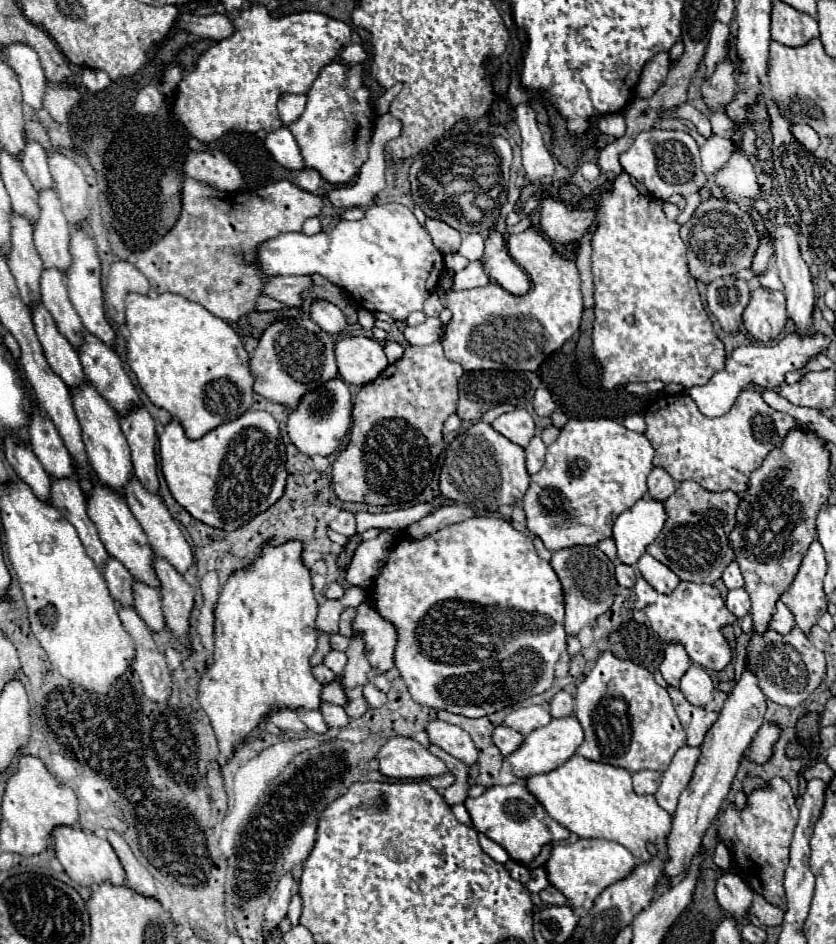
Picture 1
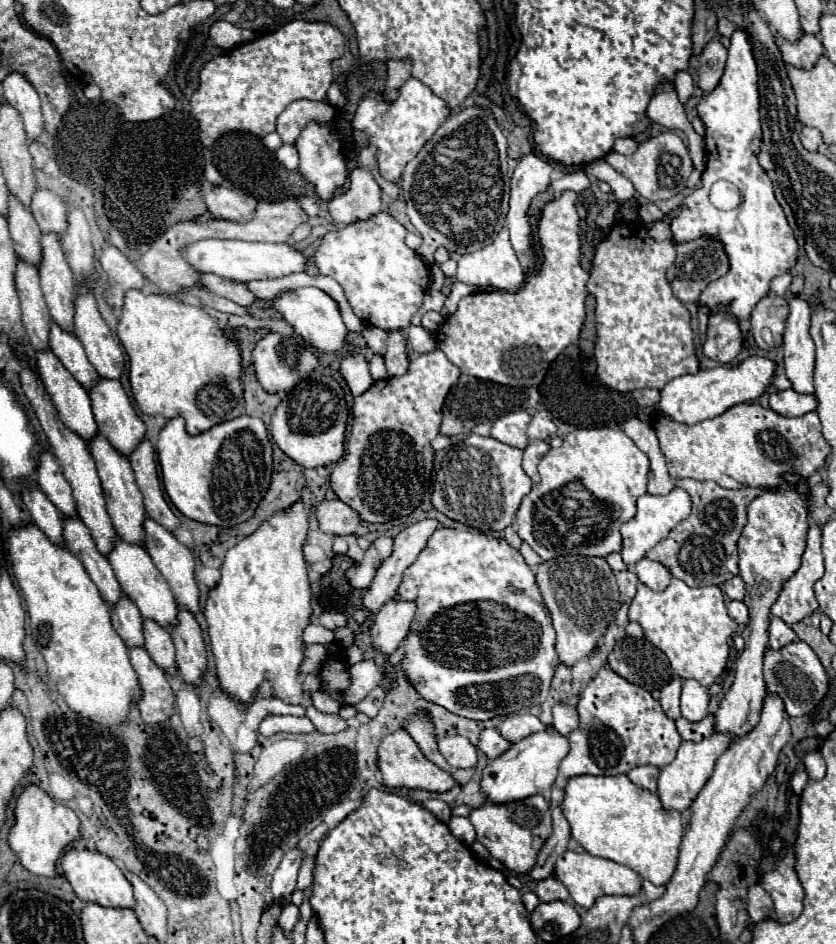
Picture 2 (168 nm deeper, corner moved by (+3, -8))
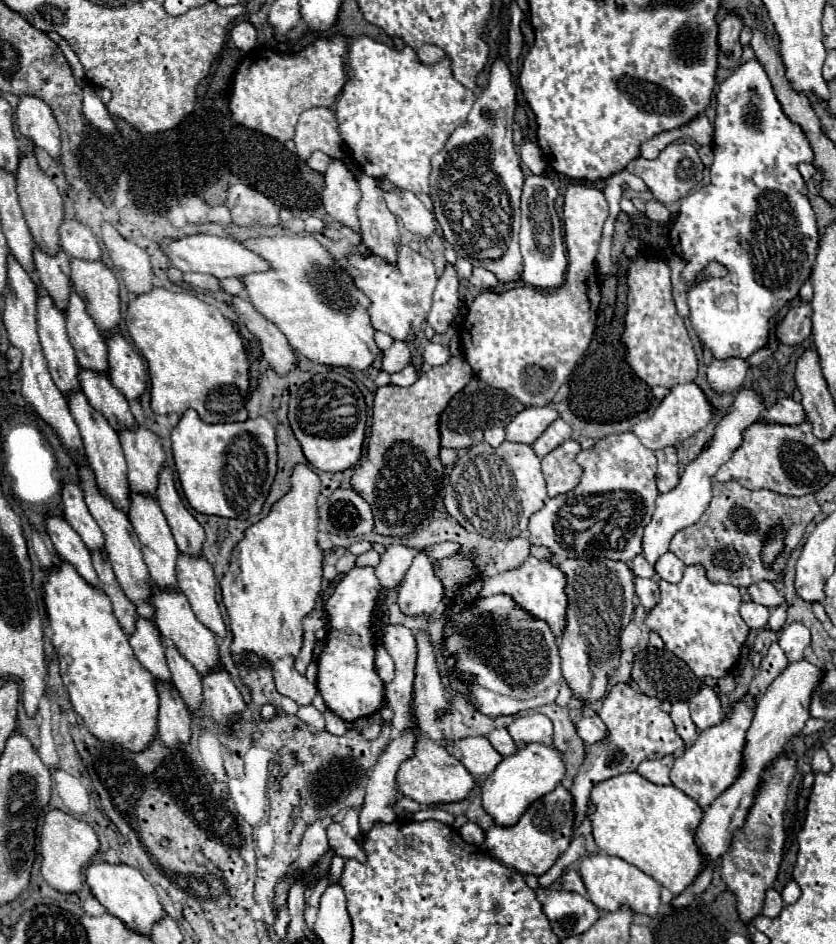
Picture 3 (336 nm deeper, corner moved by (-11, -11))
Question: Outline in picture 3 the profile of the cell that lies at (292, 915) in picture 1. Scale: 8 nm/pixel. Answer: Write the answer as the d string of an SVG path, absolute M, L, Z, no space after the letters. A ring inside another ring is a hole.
M331 822L327 826L327 838L329 838L329 846L335 850L335 854L339 856L349 856L349 854L357 854L359 862L365 862L365 852L357 846L357 842L353 838L349 838L339 822Z

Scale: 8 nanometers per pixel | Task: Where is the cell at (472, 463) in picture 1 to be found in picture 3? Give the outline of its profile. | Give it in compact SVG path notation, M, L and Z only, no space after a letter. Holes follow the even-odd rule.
M479 442L461 456L445 488L447 512L467 530L495 540L511 540L527 530L529 516L543 508L547 498L541 460L527 444L503 442L499 448Z

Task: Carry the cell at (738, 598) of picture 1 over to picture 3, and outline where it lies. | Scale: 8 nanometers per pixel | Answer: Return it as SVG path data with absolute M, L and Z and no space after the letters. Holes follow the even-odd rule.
M743 602L741 604L741 618L751 630L759 630L767 626L769 620L769 610L757 602Z

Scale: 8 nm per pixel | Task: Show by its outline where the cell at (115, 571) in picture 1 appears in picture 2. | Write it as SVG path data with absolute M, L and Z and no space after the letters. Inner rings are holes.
M121 595L119 601L111 609L111 621L113 629L119 633L119 637L125 641L127 647L143 645L143 617L137 609L137 605L127 597Z

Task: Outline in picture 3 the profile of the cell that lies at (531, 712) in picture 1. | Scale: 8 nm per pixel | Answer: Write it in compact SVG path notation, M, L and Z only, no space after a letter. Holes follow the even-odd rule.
M527 714L527 716L517 716L509 726L507 726L513 742L517 748L523 748L531 742L551 746L551 736L553 736L553 724L545 714Z

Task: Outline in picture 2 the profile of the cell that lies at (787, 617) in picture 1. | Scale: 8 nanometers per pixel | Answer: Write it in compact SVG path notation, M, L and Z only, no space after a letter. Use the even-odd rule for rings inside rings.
M771 617L771 625L769 625L769 647L781 649L783 645L787 645L787 643L791 643L795 639L797 639L795 631L785 621L781 621L779 617Z

